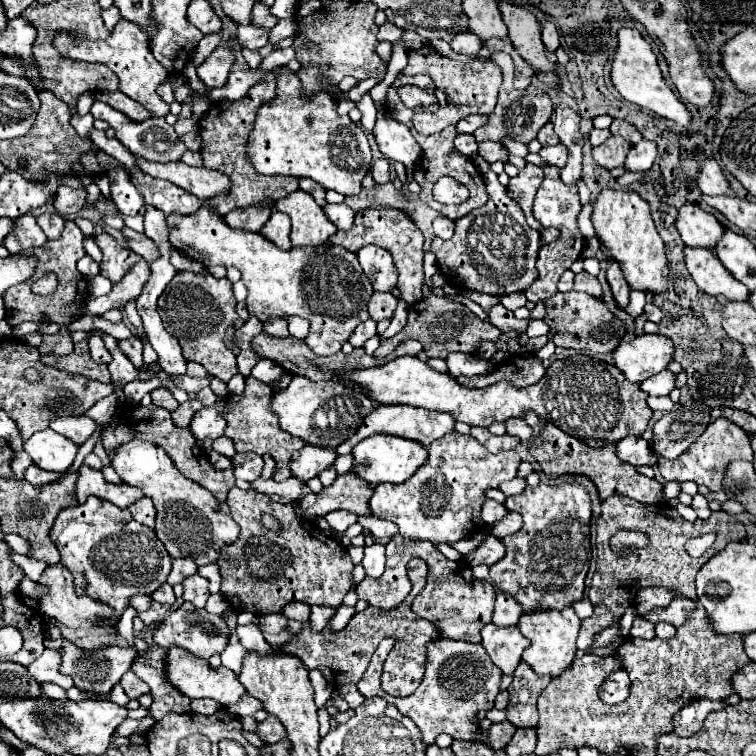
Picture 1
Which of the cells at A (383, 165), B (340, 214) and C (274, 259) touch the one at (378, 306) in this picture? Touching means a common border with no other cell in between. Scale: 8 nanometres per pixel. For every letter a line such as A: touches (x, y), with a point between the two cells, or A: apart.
A: apart
B: apart
C: touches (368, 303)

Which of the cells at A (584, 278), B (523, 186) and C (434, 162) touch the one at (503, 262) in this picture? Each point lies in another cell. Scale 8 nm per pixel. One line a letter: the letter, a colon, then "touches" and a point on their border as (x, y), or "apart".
A: apart
B: touches (524, 215)
C: touches (482, 205)

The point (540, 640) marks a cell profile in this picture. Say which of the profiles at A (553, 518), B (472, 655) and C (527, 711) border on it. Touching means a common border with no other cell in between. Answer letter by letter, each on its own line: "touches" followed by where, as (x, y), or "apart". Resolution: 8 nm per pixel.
A: touches (546, 609)
B: apart
C: touches (533, 670)

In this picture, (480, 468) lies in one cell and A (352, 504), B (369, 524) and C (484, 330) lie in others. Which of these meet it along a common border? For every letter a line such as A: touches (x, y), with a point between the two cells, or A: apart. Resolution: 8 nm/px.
A: touches (369, 500)
B: touches (386, 519)
C: apart

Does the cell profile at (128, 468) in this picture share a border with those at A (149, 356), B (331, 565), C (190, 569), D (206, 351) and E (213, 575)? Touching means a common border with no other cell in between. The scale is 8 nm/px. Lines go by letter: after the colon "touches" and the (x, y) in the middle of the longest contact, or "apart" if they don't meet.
A: apart
B: touches (235, 523)
C: touches (188, 557)
D: apart
E: touches (207, 564)

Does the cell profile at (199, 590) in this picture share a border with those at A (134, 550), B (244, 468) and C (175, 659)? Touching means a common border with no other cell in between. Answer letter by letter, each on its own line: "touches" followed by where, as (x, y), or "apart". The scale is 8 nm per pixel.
A: apart
B: apart
C: apart

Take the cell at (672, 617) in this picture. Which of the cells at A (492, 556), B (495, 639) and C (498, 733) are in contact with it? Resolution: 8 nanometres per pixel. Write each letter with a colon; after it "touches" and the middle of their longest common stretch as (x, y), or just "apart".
A: apart
B: apart
C: apart

